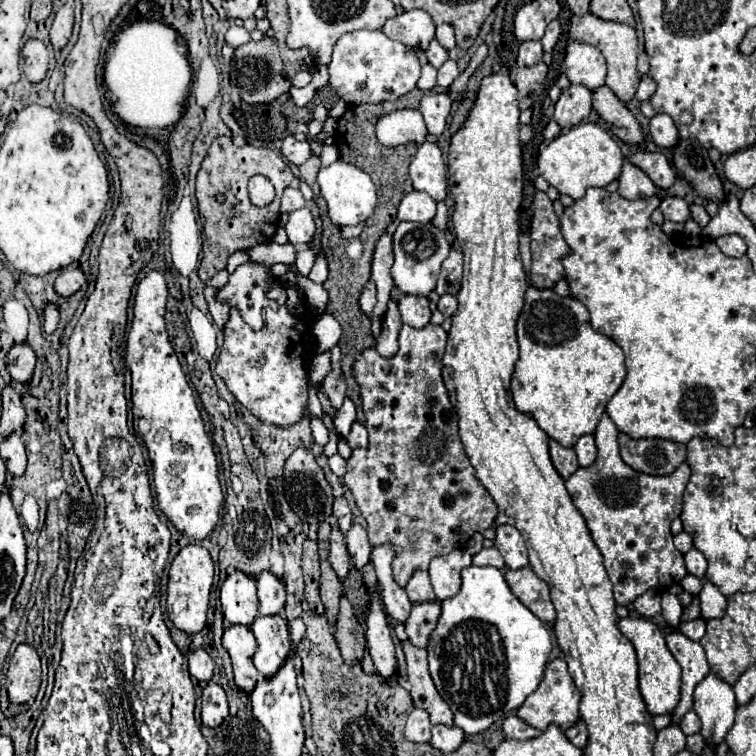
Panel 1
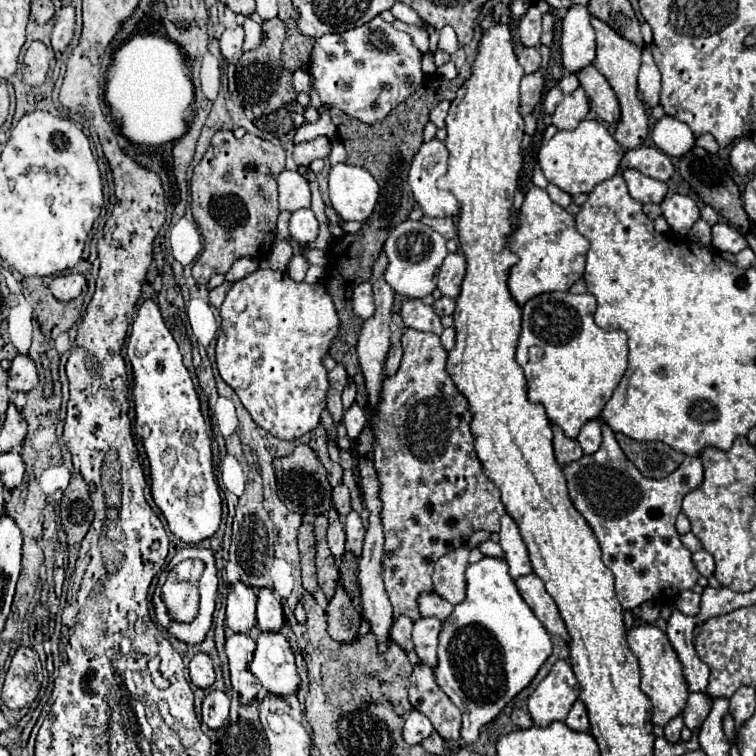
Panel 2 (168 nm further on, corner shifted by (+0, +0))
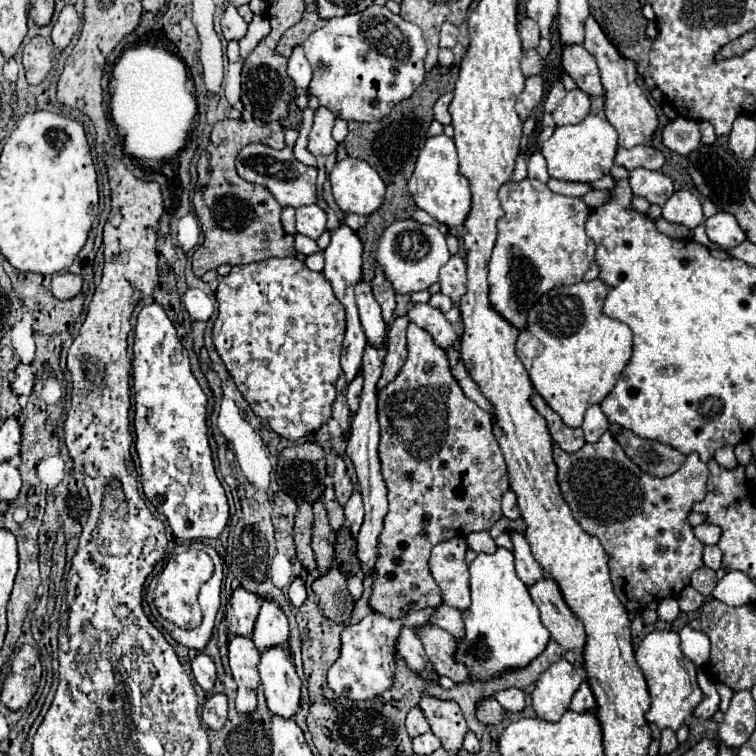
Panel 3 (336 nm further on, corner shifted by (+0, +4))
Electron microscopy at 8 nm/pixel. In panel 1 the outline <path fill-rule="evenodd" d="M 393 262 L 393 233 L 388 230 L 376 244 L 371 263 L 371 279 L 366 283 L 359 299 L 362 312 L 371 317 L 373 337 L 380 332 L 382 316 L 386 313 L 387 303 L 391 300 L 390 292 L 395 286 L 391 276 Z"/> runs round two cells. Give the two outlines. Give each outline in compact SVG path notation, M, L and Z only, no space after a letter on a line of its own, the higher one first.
M388 230L380 236L371 263L371 280L376 283L377 288L377 303L370 313L373 337L380 332L382 316L386 313L387 303L391 300L390 292L395 286L391 276L393 262L393 233Z
M369 279L369 282L366 283L364 291L360 295L359 305L366 315L370 315L373 311L374 306L377 303L377 288L376 283L373 280Z

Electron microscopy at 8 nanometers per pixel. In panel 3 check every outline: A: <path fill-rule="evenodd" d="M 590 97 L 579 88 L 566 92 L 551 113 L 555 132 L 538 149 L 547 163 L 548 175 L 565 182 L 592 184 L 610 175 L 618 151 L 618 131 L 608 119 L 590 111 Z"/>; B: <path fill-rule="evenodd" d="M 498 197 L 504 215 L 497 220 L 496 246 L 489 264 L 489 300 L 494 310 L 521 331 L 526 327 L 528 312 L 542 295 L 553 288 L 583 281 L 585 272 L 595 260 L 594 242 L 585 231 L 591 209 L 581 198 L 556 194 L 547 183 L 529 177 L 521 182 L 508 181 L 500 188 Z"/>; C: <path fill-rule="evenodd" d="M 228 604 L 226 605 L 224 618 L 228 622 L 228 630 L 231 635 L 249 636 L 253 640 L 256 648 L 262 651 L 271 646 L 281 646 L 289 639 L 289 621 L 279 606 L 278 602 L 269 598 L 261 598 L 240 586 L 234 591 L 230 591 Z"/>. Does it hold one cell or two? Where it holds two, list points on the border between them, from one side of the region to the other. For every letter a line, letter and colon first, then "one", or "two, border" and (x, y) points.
A: two, border (590, 113), (578, 123), (555, 127)
B: one
C: two, border (262, 598), (256, 618), (251, 637)

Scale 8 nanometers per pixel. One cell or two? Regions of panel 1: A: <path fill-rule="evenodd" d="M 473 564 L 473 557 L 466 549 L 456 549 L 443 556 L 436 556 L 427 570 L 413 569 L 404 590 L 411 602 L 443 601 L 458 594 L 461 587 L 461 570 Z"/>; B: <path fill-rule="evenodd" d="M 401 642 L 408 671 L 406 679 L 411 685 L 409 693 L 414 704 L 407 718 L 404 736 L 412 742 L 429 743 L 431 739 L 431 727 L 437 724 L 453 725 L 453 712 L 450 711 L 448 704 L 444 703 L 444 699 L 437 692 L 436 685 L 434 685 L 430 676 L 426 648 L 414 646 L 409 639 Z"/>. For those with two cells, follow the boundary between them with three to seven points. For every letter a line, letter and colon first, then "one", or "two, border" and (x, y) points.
A: two, border (428, 570), (428, 579), (433, 594), (437, 599)
B: two, border (414, 707), (423, 708), (427, 712), (432, 725)

